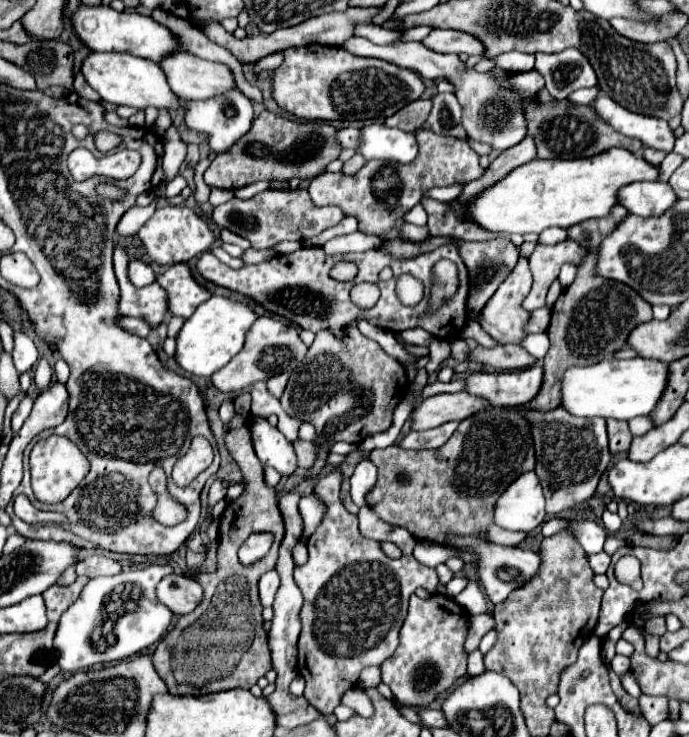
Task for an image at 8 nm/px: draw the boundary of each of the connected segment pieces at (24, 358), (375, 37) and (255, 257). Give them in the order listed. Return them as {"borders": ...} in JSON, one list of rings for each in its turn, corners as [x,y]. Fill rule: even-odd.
{"borders":[[[[20,331],[14,333],[14,353],[12,353],[12,359],[14,359],[14,367],[16,367],[18,373],[30,371],[30,367],[38,359],[36,345],[32,343],[32,339],[28,335],[24,335]]],[[[363,23],[355,26],[354,35],[357,37],[368,37],[376,45],[390,45],[398,37],[402,37],[402,31],[398,31],[398,29],[390,31],[390,29],[385,29],[373,23]]],[[[251,247],[243,253],[241,259],[243,260],[245,265],[252,265],[268,261],[276,255],[277,253],[271,249],[256,250]]]]}

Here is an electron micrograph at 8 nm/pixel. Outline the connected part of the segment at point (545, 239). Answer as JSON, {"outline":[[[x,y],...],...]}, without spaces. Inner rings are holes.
{"outline":[[[550,227],[550,229],[542,231],[540,239],[538,239],[538,243],[542,243],[542,245],[558,245],[562,241],[566,241],[566,229],[558,229],[558,227]]]}

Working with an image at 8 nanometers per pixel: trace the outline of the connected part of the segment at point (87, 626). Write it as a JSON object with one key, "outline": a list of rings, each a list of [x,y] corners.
{"outline":[[[148,565],[134,571],[122,571],[114,577],[92,579],[58,623],[54,649],[62,671],[76,673],[98,663],[120,661],[158,643],[170,627],[172,613],[158,601],[156,585],[170,573],[174,573],[170,565]]]}

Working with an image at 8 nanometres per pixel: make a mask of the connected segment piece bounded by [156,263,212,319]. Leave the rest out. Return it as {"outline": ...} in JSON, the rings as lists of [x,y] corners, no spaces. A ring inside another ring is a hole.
{"outline":[[[186,263],[168,267],[164,273],[160,273],[156,277],[156,281],[168,293],[170,315],[178,315],[184,319],[188,319],[202,301],[212,297],[212,293],[194,279],[194,275],[190,273],[190,267]]]}

